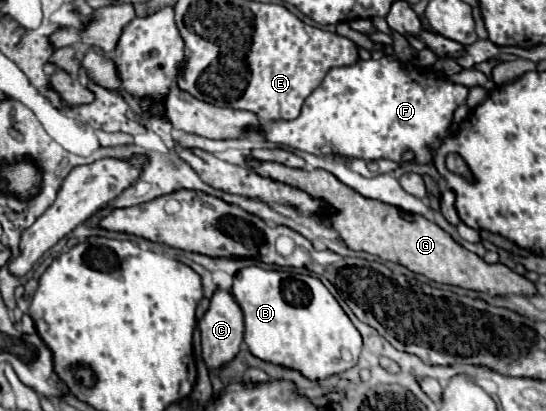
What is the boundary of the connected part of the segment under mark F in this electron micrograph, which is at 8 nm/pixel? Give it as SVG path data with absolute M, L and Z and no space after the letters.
M385 55L381 59L369 59L369 61L357 61L349 67L337 67L331 69L323 83L305 99L303 109L297 119L285 121L261 121L257 131L247 131L247 135L261 135L273 143L307 151L313 155L345 155L345 157L357 157L365 161L377 161L377 159L389 159L395 163L401 163L403 151L411 149L415 153L417 163L429 163L437 151L437 147L447 137L449 125L453 121L453 113L459 105L465 103L469 89L445 79L411 79L411 75L395 61L395 57Z

